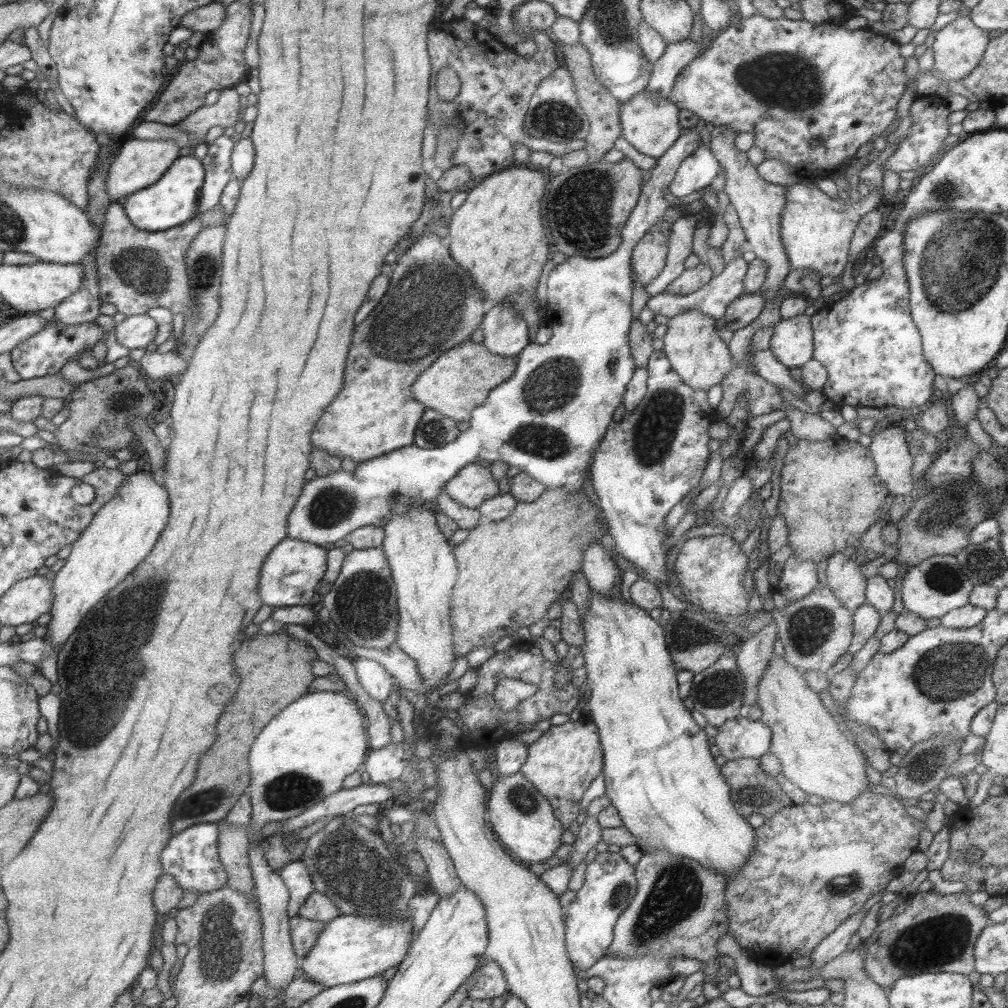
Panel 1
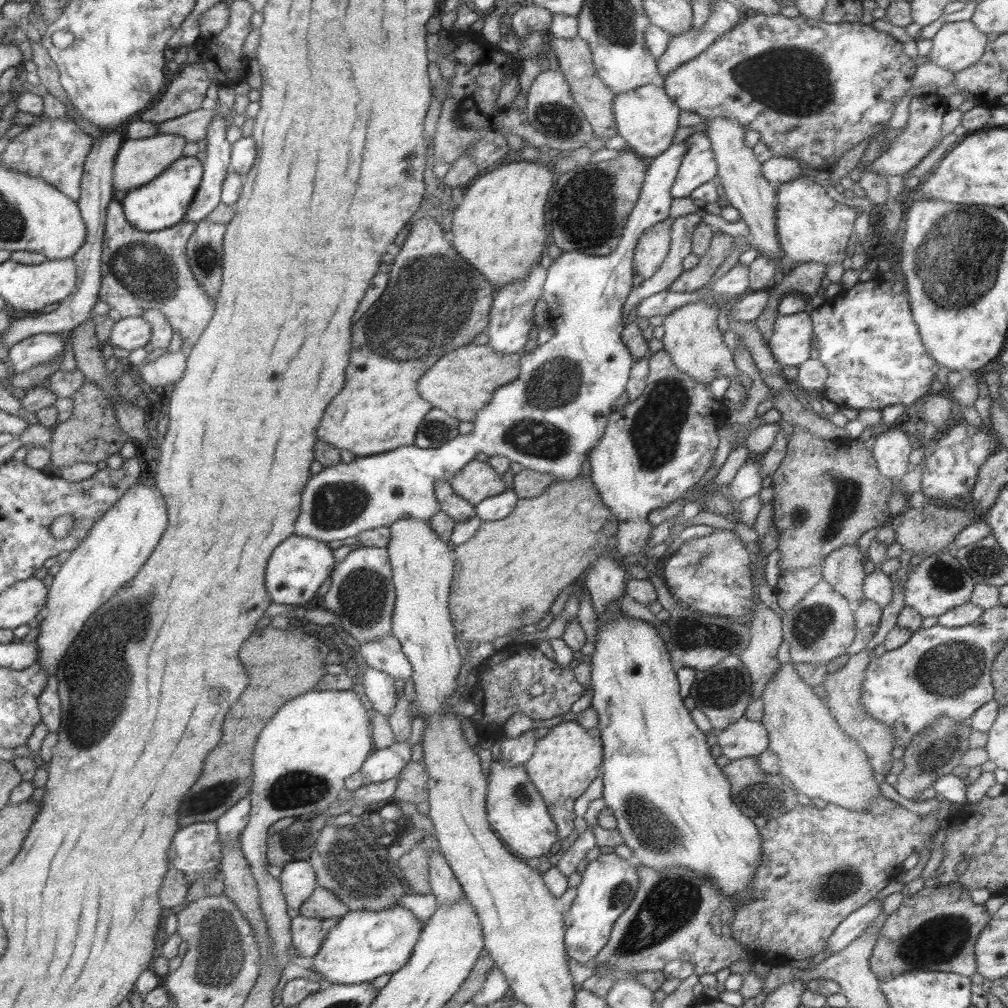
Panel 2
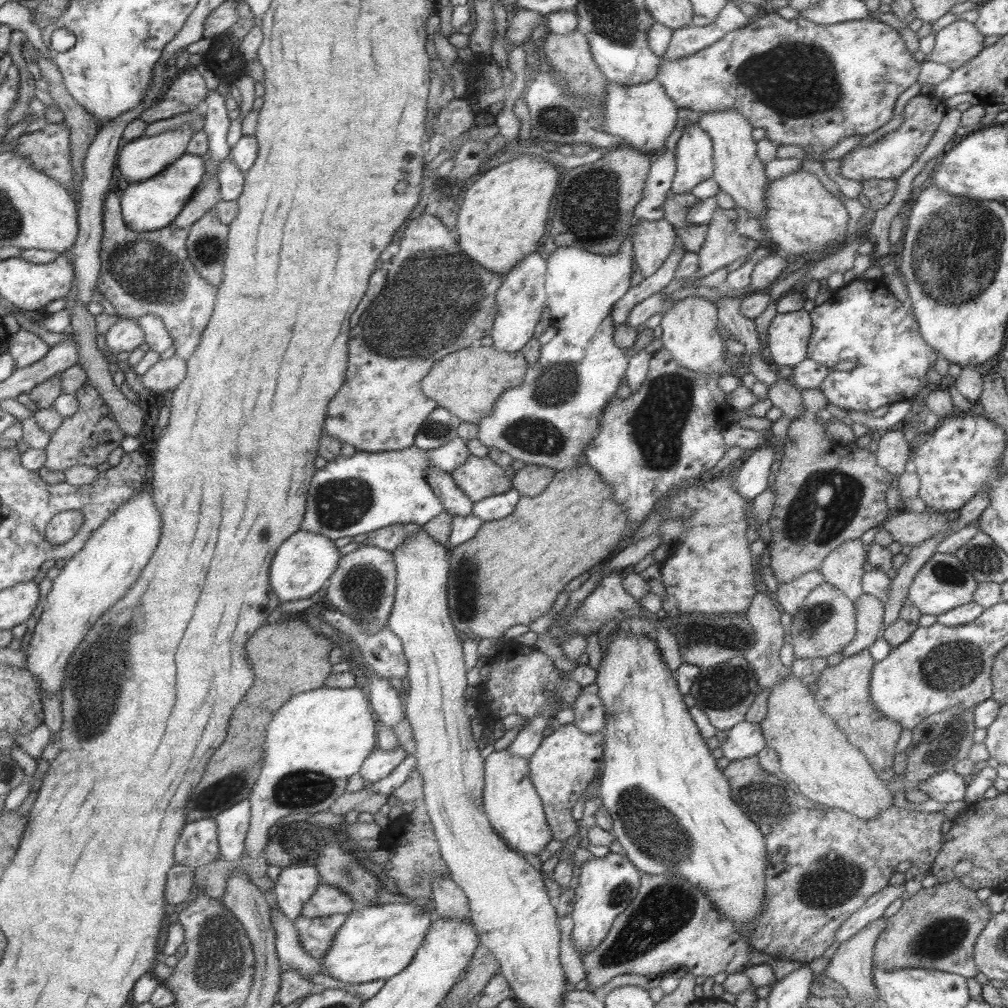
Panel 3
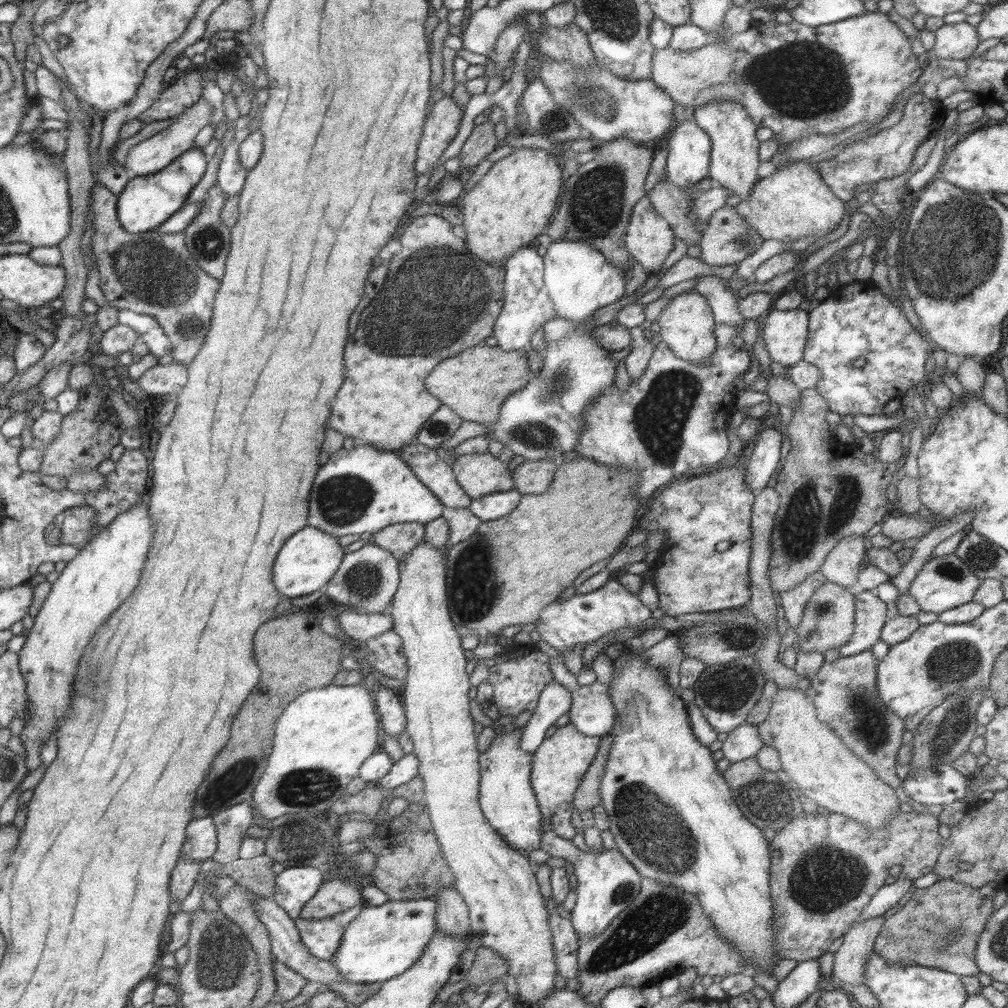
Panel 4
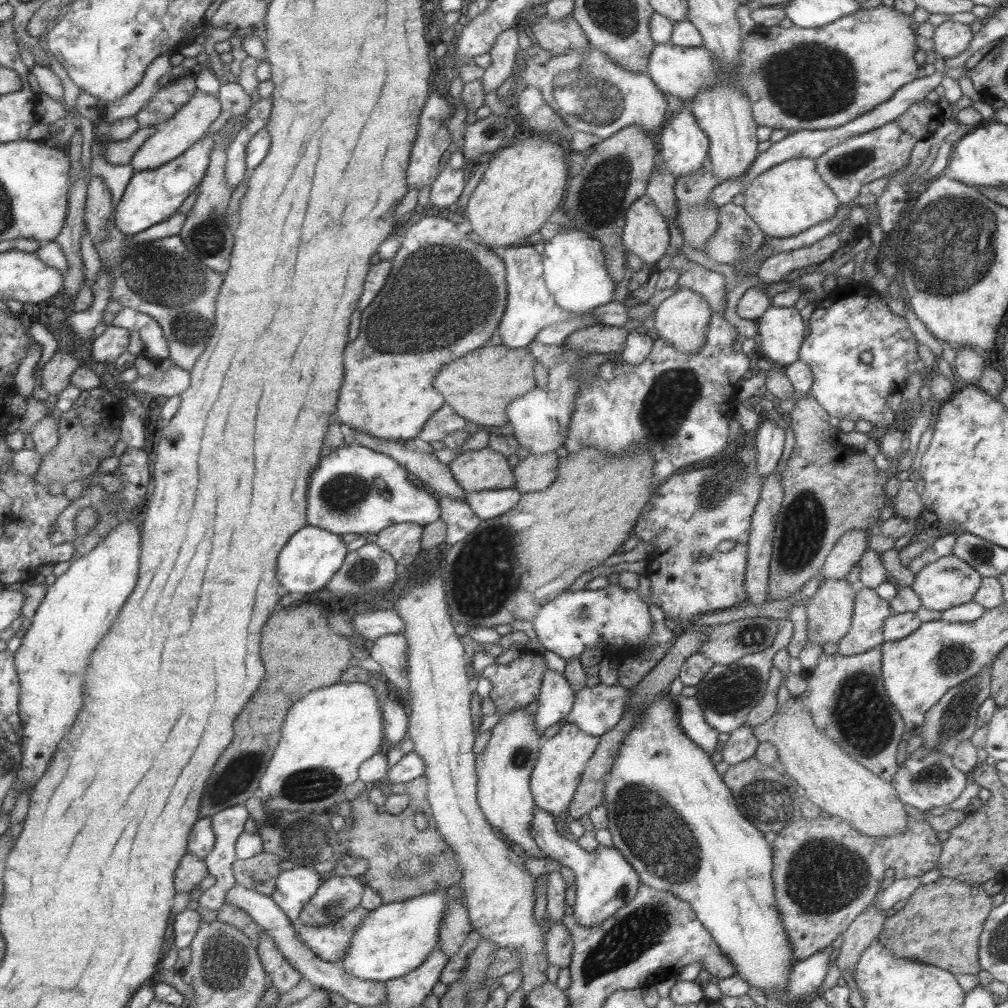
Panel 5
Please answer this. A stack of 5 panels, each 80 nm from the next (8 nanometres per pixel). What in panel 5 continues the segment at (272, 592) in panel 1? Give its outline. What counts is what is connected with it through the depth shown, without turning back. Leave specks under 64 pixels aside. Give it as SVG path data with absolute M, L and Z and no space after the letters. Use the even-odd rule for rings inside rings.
M315 526L297 530L279 551L276 575L282 592L290 592L297 598L305 592L319 592L342 565L347 552L346 544L337 534L331 534Z

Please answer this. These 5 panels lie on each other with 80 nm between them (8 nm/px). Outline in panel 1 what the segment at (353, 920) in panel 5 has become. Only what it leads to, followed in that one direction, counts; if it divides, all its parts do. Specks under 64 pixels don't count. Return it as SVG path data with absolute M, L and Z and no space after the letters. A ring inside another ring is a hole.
M296 915L289 917L288 928L295 957L303 960L317 941L317 935L325 928L325 923Z

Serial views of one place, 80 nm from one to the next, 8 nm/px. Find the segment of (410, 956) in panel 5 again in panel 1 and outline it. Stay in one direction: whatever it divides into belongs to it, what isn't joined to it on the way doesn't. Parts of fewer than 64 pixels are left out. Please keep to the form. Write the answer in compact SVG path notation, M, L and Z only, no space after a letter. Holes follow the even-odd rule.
M349 914L337 916L325 924L325 928L317 935L313 948L303 958L299 976L323 983L327 987L377 976L387 968L401 963L413 940L411 930L409 919L361 918Z

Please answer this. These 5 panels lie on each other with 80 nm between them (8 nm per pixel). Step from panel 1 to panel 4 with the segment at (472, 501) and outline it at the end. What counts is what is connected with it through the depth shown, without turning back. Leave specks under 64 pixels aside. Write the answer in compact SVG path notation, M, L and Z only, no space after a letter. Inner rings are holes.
M489 452L459 456L450 468L457 484L471 499L514 488L512 474L506 464Z

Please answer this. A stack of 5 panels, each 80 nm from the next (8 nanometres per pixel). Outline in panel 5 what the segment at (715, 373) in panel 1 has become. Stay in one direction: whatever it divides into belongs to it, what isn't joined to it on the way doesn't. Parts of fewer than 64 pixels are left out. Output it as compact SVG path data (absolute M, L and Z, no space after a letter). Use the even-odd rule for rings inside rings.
M679 287L654 309L652 320L658 336L673 345L678 353L690 355L703 346L705 327L713 311L708 302L698 292Z

